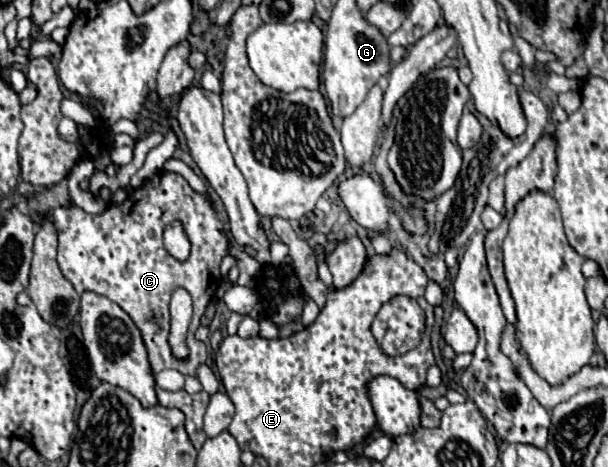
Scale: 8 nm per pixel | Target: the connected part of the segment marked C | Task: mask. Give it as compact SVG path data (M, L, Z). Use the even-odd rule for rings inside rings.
M158 171L142 187L132 189L124 203L110 203L98 215L86 213L74 203L52 209L52 221L54 213L58 229L58 265L74 289L78 293L86 289L106 295L132 317L142 333L142 341L148 351L148 363L154 375L162 369L178 369L184 375L196 375L196 365L206 361L206 345L202 341L196 343L194 331L200 325L206 305L222 283L220 261L228 255L230 247L230 239L224 233L224 223L216 215L208 195L194 191L178 173ZM172 221L182 223L190 241L190 255L186 261L172 261L172 255L164 249L164 229ZM178 287L190 293L194 305L192 323L186 335L186 345L190 349L186 359L176 359L168 345L168 305L172 293Z

